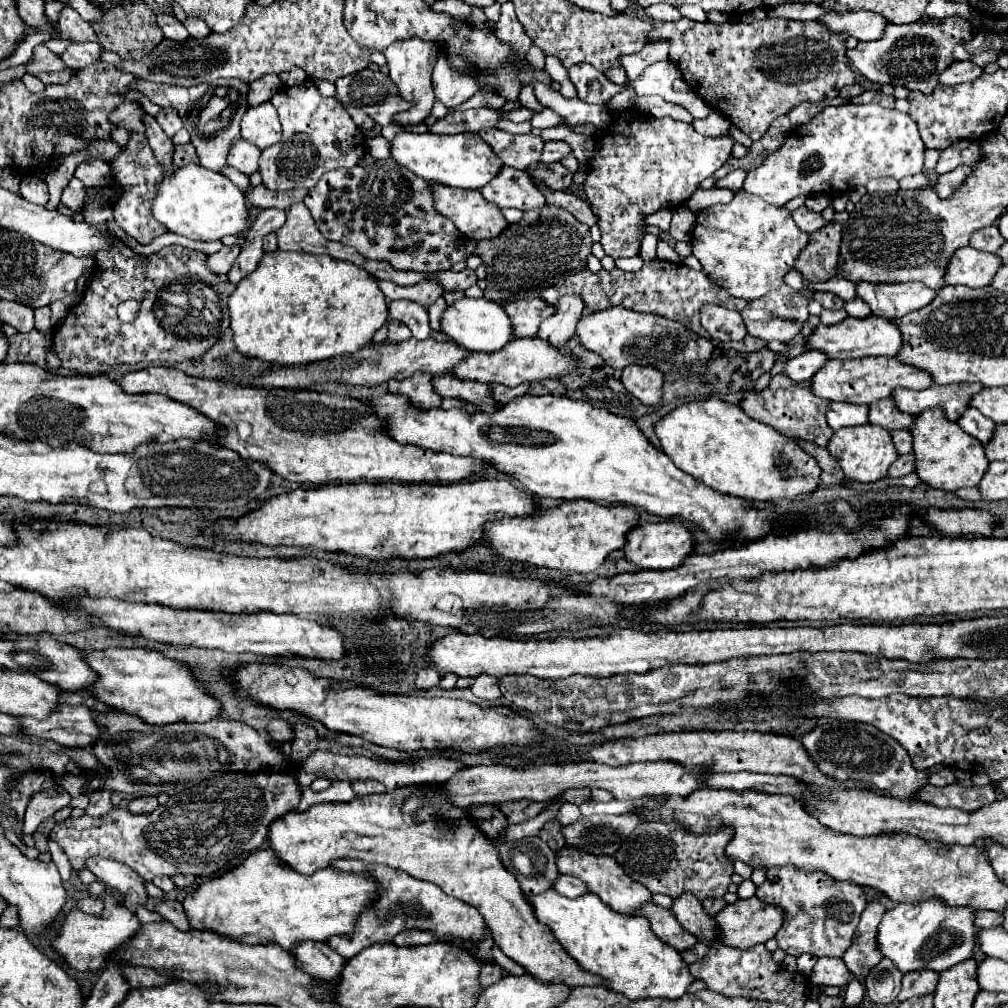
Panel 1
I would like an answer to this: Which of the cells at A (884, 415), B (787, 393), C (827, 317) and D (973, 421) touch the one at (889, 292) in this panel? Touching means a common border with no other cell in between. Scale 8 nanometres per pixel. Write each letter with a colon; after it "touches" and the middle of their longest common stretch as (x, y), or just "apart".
A: apart
B: apart
C: apart
D: apart

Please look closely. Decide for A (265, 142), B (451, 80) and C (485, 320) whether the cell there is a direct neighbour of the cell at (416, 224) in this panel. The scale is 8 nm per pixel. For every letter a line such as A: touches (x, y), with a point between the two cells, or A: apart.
A: apart
B: apart
C: apart

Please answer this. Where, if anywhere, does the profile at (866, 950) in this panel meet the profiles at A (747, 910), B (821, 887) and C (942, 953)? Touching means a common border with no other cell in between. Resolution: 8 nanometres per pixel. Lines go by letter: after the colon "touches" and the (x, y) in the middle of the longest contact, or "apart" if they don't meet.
A: apart
B: touches (855, 931)
C: touches (877, 934)

